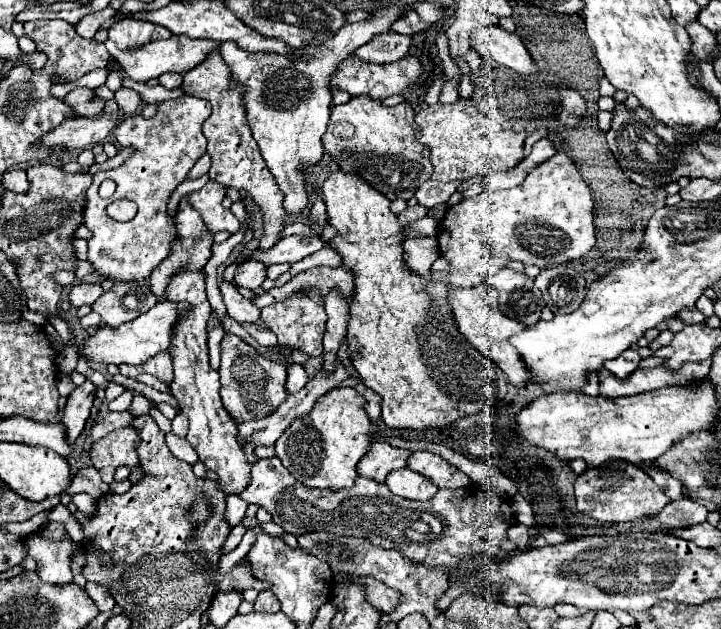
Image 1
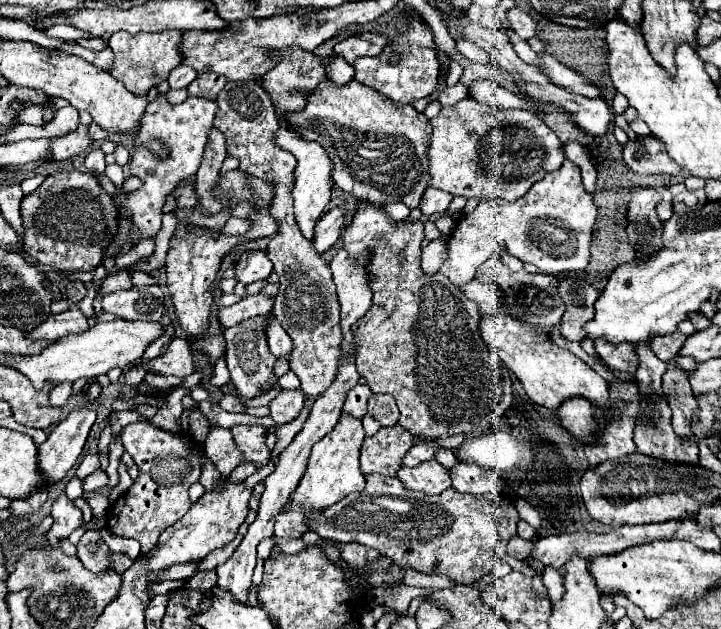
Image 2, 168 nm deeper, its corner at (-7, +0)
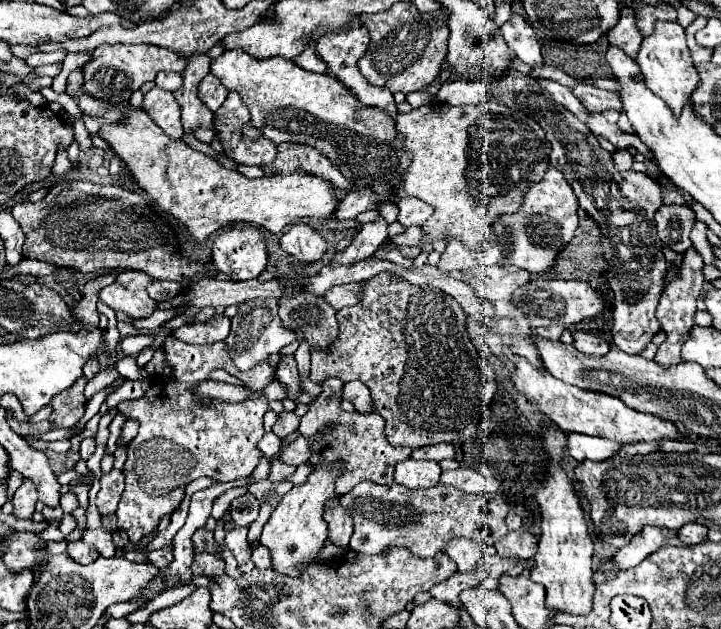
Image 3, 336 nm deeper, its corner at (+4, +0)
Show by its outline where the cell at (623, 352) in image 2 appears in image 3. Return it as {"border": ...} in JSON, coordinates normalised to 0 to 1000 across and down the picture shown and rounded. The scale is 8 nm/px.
{"border":[[[795,526],[795,552],[806,561],[814,561],[814,564],[839,564],[847,548],[834,536],[834,533],[825,533],[825,529],[809,529],[809,526]]]}

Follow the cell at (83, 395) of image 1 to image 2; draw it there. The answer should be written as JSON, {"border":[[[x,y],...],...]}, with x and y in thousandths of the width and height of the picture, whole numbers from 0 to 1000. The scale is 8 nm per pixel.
{"border":[[[128,641],[105,644],[89,669],[83,669],[55,707],[55,742],[67,765],[80,768],[97,749],[114,720],[125,679],[133,669],[133,647]]]}

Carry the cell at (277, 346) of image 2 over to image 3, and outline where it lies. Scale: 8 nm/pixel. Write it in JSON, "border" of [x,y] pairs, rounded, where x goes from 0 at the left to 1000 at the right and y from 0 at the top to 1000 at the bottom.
{"border":[[[390,564],[390,574],[387,574],[387,583],[384,583],[384,603],[398,612],[398,628],[401,634],[412,634],[412,628],[420,625],[420,615],[417,615],[417,603],[415,603],[415,590],[412,590],[412,577],[409,571],[401,564]]]}

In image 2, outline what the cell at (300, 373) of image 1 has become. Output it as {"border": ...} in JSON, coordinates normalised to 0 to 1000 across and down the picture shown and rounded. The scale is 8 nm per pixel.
{"border":[[[391,618],[386,631],[372,644],[374,647],[374,663],[380,666],[383,676],[405,669],[422,641],[422,622],[419,618]]]}

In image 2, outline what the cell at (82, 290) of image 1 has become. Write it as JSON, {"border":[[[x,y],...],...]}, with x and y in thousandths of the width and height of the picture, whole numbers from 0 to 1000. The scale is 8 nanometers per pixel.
{"border":[[[166,431],[166,434],[161,434],[161,437],[147,440],[147,450],[141,450],[141,456],[136,459],[133,475],[141,475],[141,472],[147,472],[147,469],[164,463],[164,459],[180,459],[180,456],[183,456],[180,437],[178,437],[175,431]]]}

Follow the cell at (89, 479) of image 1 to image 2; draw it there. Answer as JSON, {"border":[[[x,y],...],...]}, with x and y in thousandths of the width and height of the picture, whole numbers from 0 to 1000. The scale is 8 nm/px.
{"border":[[[119,723],[117,727],[117,733],[108,739],[108,746],[105,746],[105,758],[111,762],[111,765],[117,765],[122,755],[128,755],[133,746],[139,742],[139,733],[136,733],[136,723]]]}

